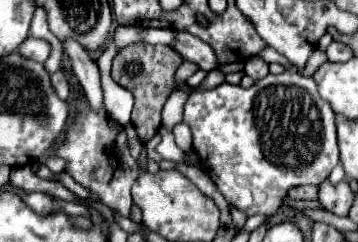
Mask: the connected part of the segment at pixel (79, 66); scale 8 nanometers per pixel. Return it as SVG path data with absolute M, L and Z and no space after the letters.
M64 39L62 49L72 63L72 71L76 73L76 77L84 89L88 105L94 111L102 111L104 109L104 91L102 91L102 83L98 77L98 65L90 59L86 49L74 39Z

